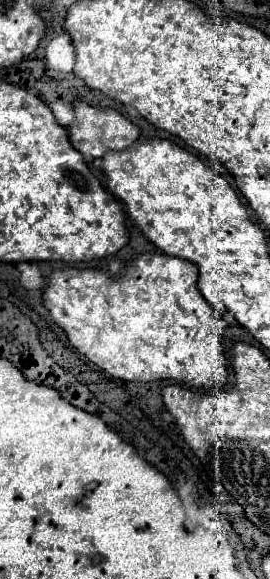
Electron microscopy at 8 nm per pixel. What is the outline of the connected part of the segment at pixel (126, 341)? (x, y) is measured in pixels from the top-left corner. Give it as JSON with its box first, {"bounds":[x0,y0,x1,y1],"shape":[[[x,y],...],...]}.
{"bounds":[44,254,228,390],"shape":[[[166,254],[138,256],[126,268],[122,278],[110,278],[102,270],[56,270],[48,278],[44,306],[50,310],[54,322],[64,328],[70,344],[114,378],[126,382],[176,380],[194,388],[214,390],[228,382],[228,366],[222,346],[222,336],[228,326],[212,304],[198,292],[196,274],[196,264]]]}

